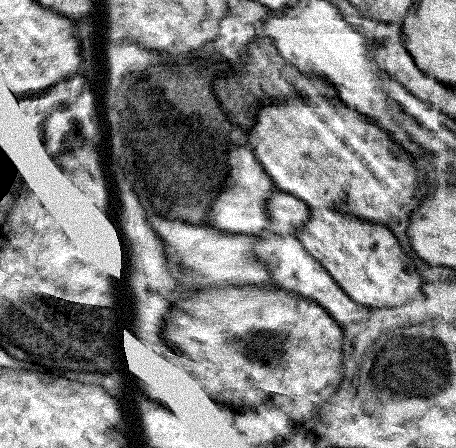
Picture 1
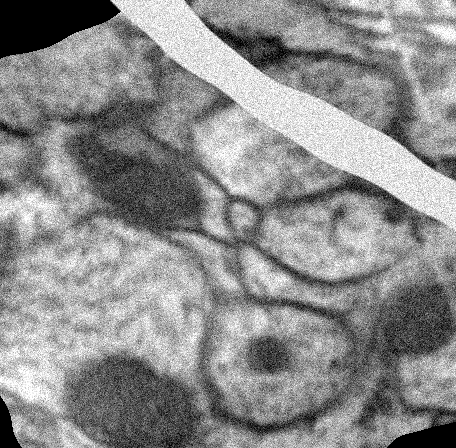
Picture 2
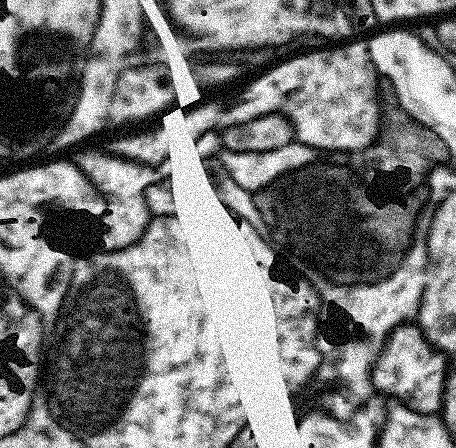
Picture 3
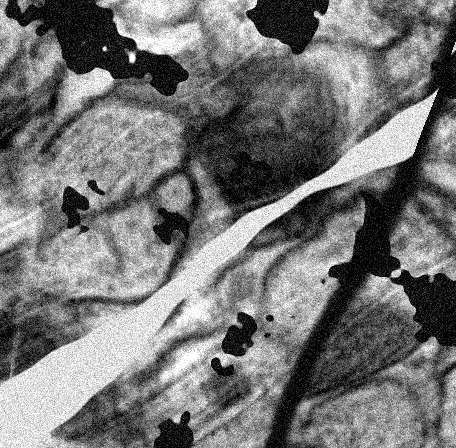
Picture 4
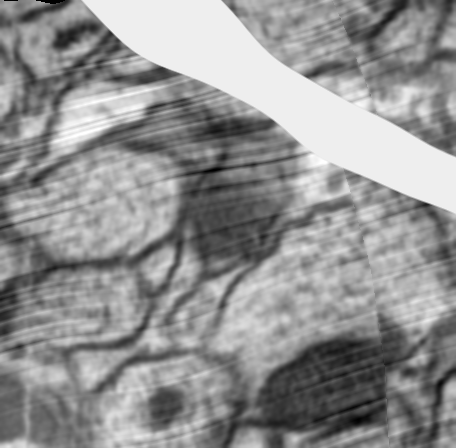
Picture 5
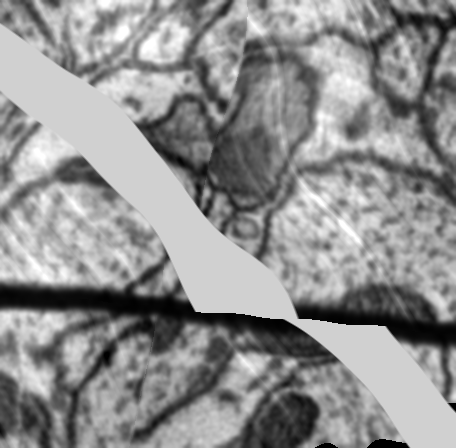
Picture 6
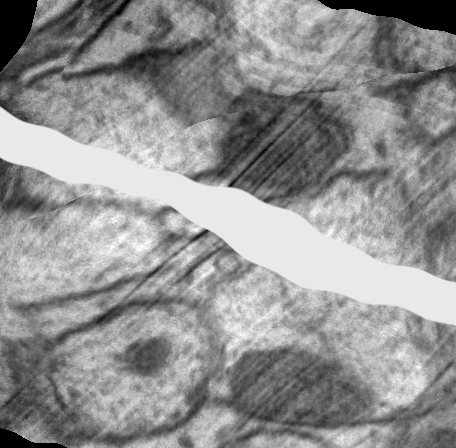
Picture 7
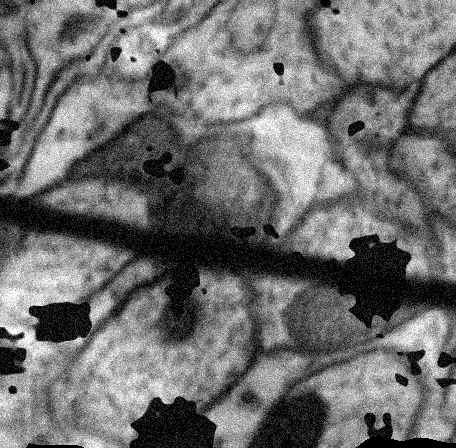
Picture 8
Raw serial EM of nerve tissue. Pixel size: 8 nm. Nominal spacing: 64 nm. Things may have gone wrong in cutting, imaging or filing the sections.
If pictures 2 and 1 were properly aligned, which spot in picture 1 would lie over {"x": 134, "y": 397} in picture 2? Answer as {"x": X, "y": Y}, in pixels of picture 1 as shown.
{"x": 86, "y": 328}

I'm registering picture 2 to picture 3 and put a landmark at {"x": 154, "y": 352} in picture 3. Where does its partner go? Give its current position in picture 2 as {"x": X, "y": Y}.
{"x": 123, "y": 351}

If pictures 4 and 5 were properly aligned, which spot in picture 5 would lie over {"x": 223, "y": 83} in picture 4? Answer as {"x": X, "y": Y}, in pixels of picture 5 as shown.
{"x": 217, "y": 131}

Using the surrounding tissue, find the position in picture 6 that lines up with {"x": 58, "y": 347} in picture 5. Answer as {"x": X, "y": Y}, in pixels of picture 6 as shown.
{"x": 50, "y": 332}

